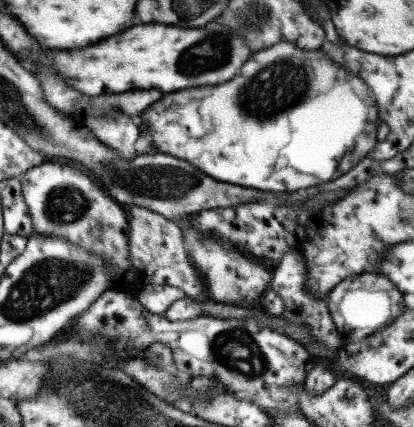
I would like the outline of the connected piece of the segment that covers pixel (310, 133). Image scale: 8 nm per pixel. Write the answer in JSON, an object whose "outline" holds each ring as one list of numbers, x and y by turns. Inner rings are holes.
{"outline":[[282,40,252,53,239,74,219,86,163,93,135,121,144,122,151,144,159,153,188,162,214,181,285,194,335,180,353,168,375,146,378,116,373,95,360,78,333,63,320,49,301,50],[285,154,301,158,285,164]]}

